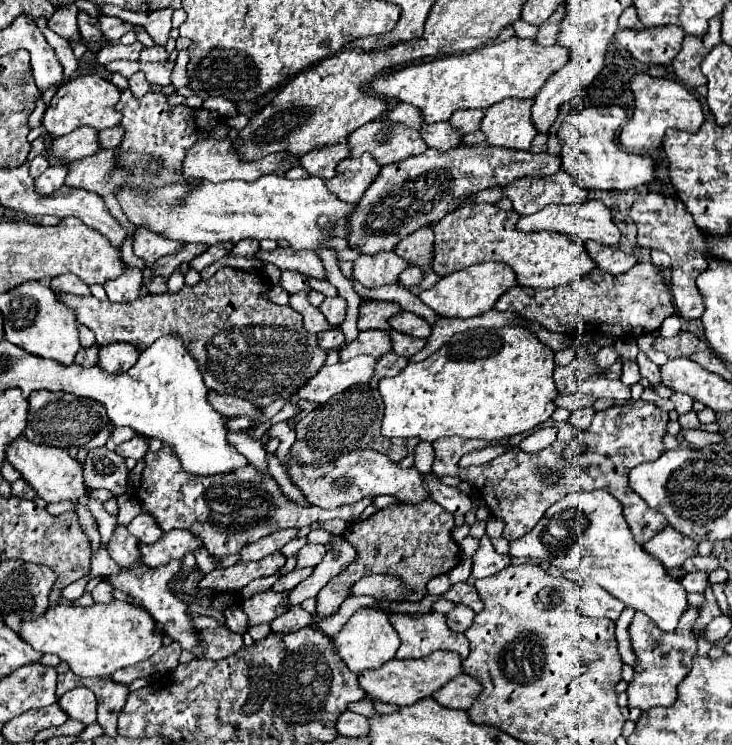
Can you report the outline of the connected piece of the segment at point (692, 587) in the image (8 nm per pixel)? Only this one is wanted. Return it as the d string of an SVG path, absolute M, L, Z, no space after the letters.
M690 572L682 578L682 586L686 588L686 592L704 592L710 586L708 574L706 572Z

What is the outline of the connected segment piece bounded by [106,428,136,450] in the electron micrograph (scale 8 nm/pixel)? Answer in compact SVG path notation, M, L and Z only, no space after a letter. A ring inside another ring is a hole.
M114 428L114 432L110 434L110 438L108 438L108 442L106 442L106 448L108 448L108 450L114 450L114 448L120 446L122 442L130 440L134 434L136 434L136 432L134 432L132 428Z

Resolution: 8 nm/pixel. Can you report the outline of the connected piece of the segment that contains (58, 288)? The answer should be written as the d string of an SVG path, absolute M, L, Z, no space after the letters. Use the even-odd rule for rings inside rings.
M62 274L50 280L50 288L56 294L74 294L74 296L88 296L90 288L74 274Z

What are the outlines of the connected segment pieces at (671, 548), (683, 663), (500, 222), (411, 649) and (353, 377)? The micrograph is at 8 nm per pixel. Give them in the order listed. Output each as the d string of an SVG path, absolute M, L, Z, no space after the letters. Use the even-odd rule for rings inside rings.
M666 526L652 540L644 544L644 550L658 558L664 568L680 568L688 558L696 556L696 542L686 540L680 532Z
M690 608L690 612L686 612L686 616L682 616L680 626L676 628L676 632L664 632L660 630L646 614L636 612L634 620L628 628L630 638L632 638L632 648L638 656L638 664L634 668L634 678L628 686L628 706L630 708L640 708L640 710L650 710L656 706L672 706L678 692L678 684L688 676L690 668L692 668L692 660L696 656L696 636L690 628L690 624L694 624L694 620L698 618L698 608Z
M474 204L452 210L432 226L436 236L432 262L434 272L438 276L446 276L482 262L504 262L516 272L518 286L554 288L578 280L578 276L584 276L596 266L582 242L574 242L568 234L552 230L520 232L516 228L518 220L520 216L514 210L506 212L494 204Z
M434 610L426 614L398 612L390 614L390 622L402 640L396 658L424 658L434 650L454 650L466 658L470 652L468 638L450 630L446 614Z
M358 356L348 362L338 362L334 366L324 366L314 378L308 380L304 388L298 390L298 400L314 400L326 402L332 396L344 392L346 388L358 384L370 384L376 374L376 358L374 356Z

